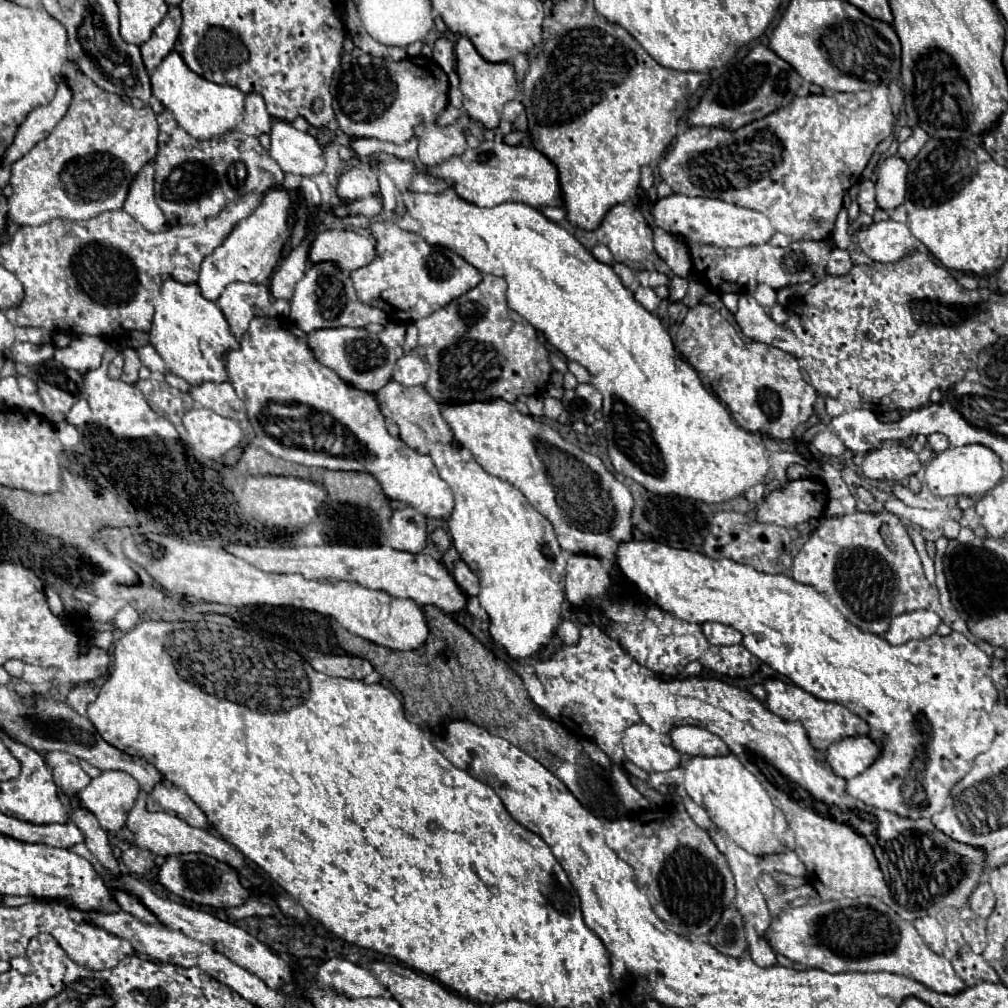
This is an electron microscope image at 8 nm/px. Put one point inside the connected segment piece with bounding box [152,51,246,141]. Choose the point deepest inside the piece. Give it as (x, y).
(204, 109)

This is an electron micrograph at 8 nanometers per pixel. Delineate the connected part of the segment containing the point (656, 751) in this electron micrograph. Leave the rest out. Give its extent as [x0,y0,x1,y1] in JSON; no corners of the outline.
[622,725,680,773]

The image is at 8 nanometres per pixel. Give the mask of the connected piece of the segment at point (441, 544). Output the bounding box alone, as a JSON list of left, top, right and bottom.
[430,529,450,551]

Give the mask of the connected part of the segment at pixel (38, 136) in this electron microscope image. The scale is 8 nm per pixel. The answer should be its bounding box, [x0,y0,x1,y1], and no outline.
[4,81,72,163]

